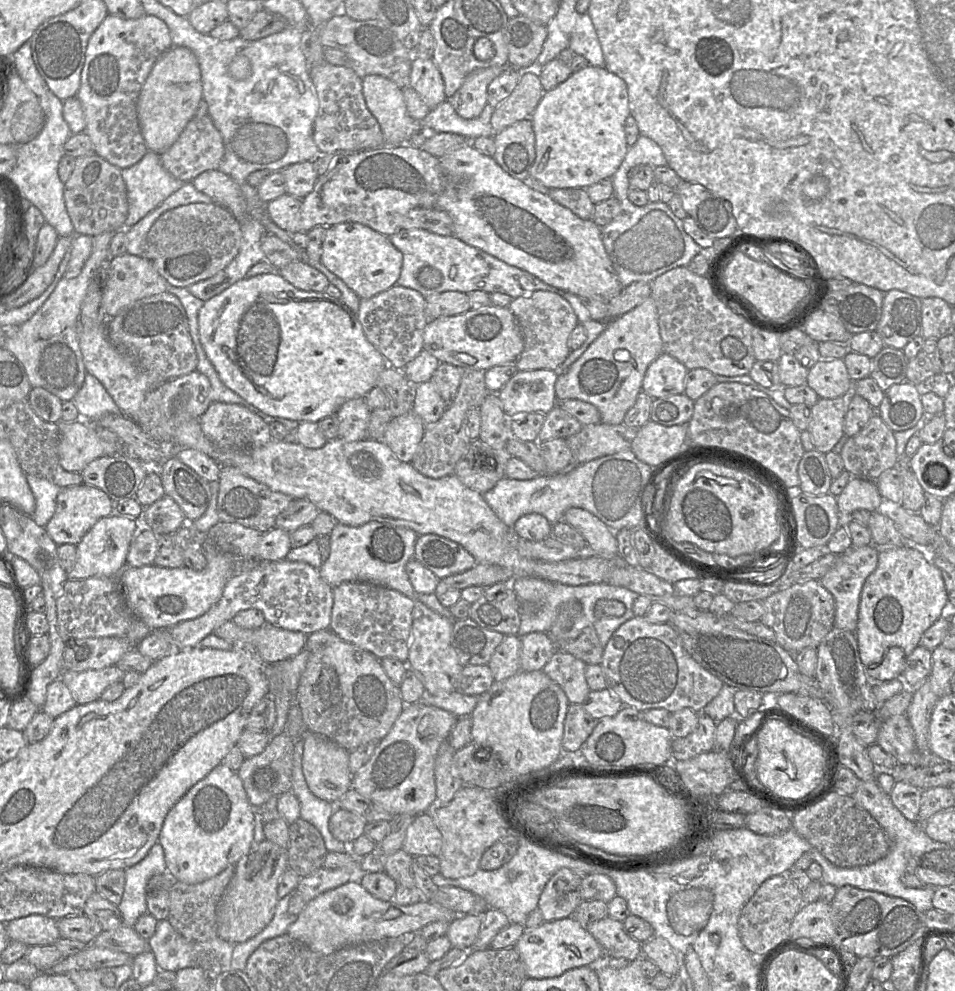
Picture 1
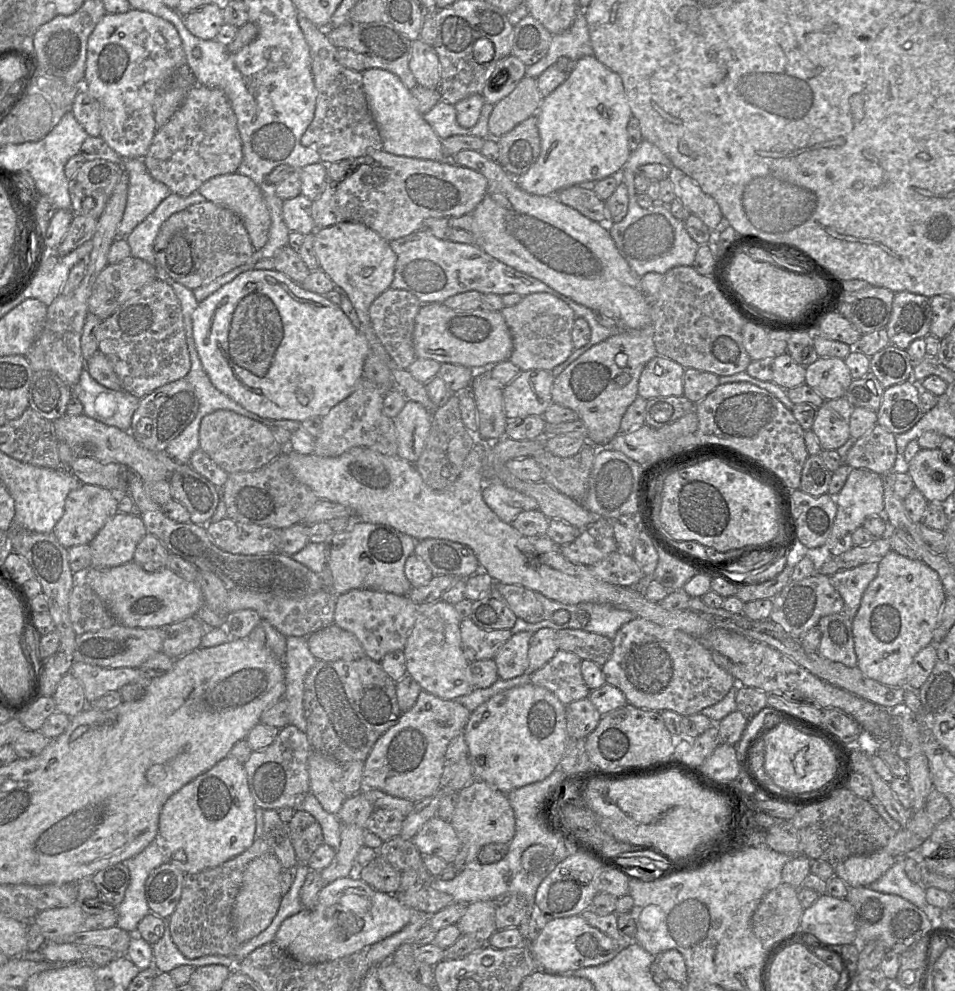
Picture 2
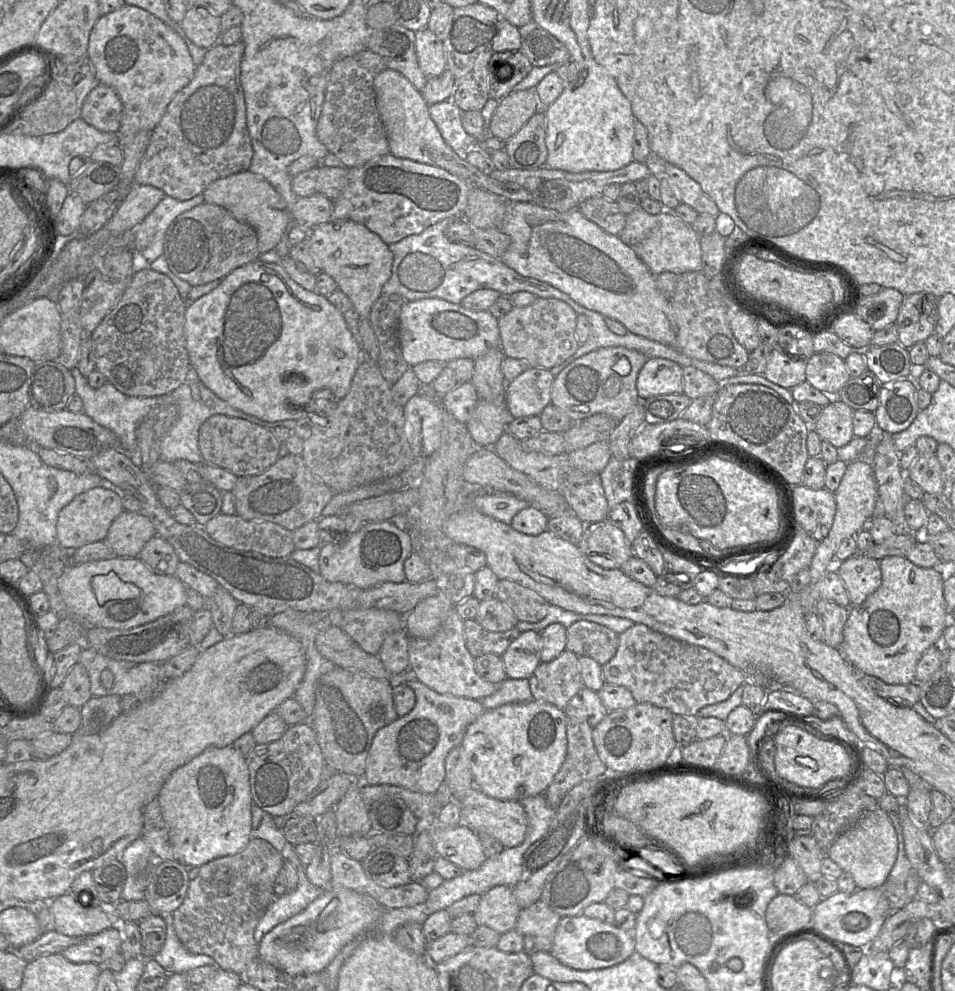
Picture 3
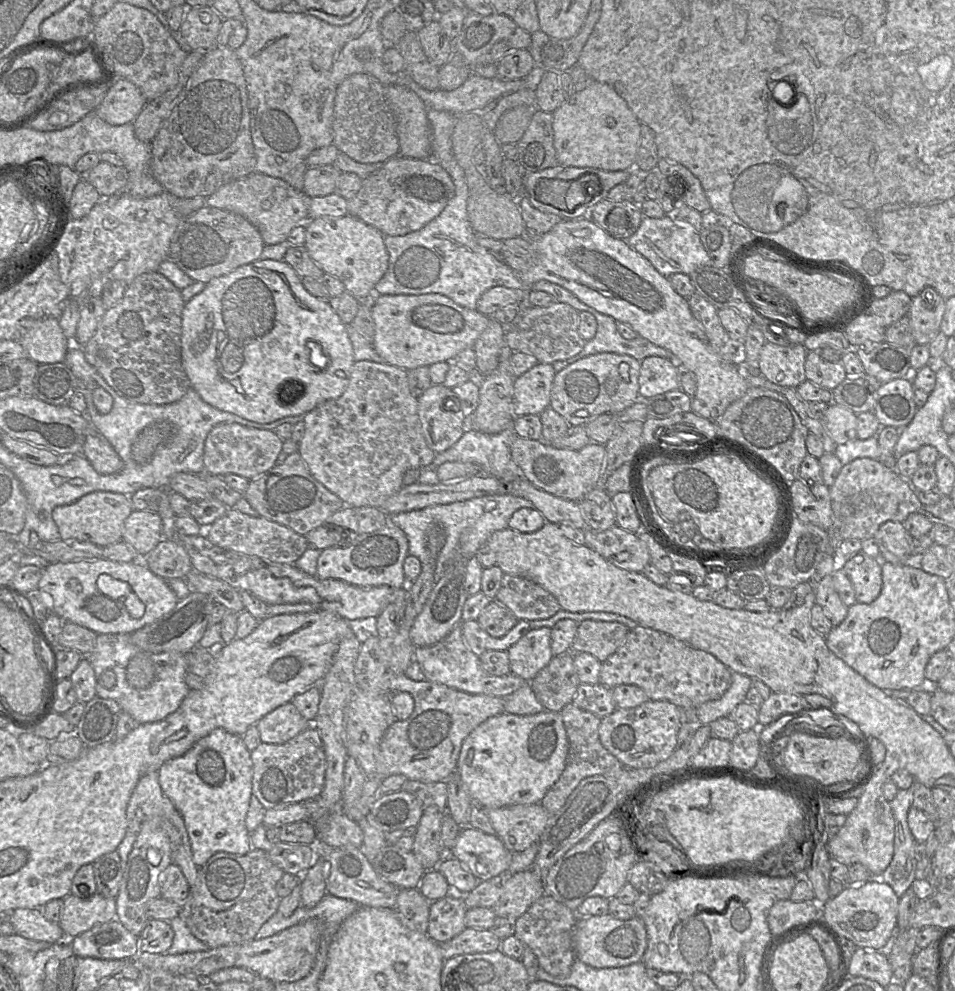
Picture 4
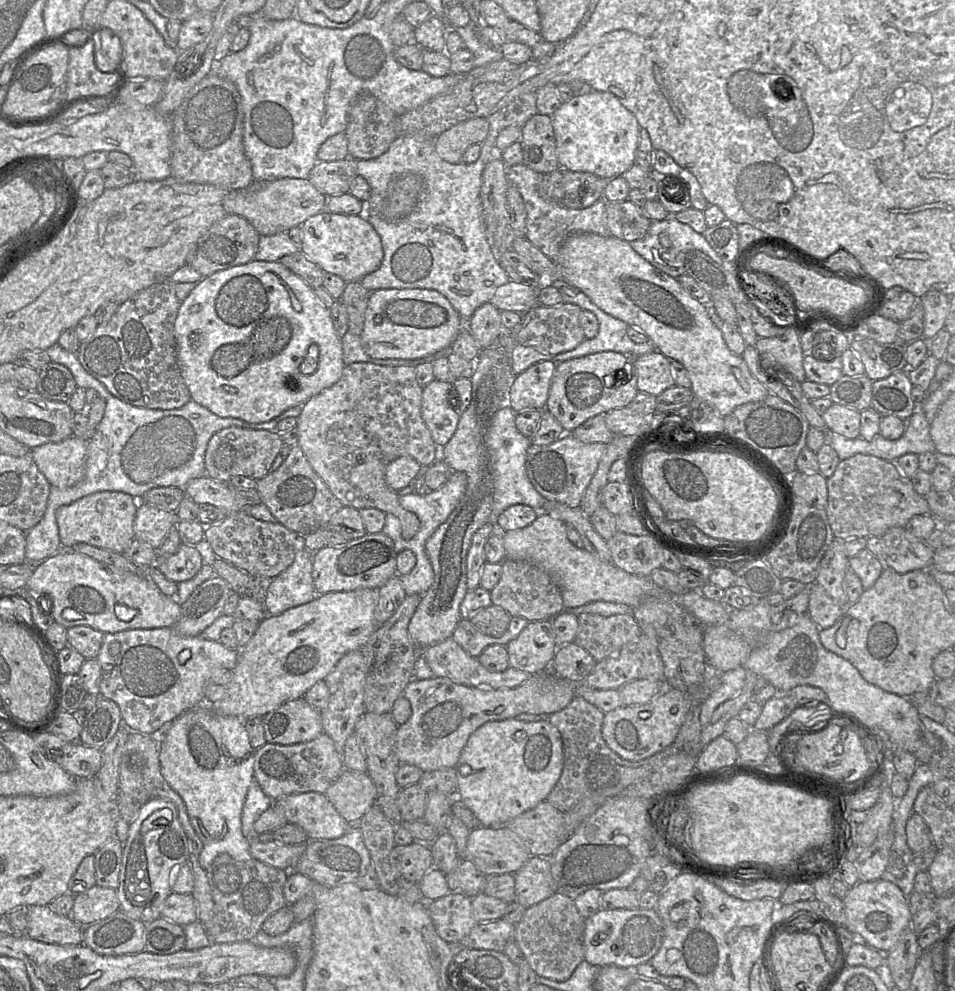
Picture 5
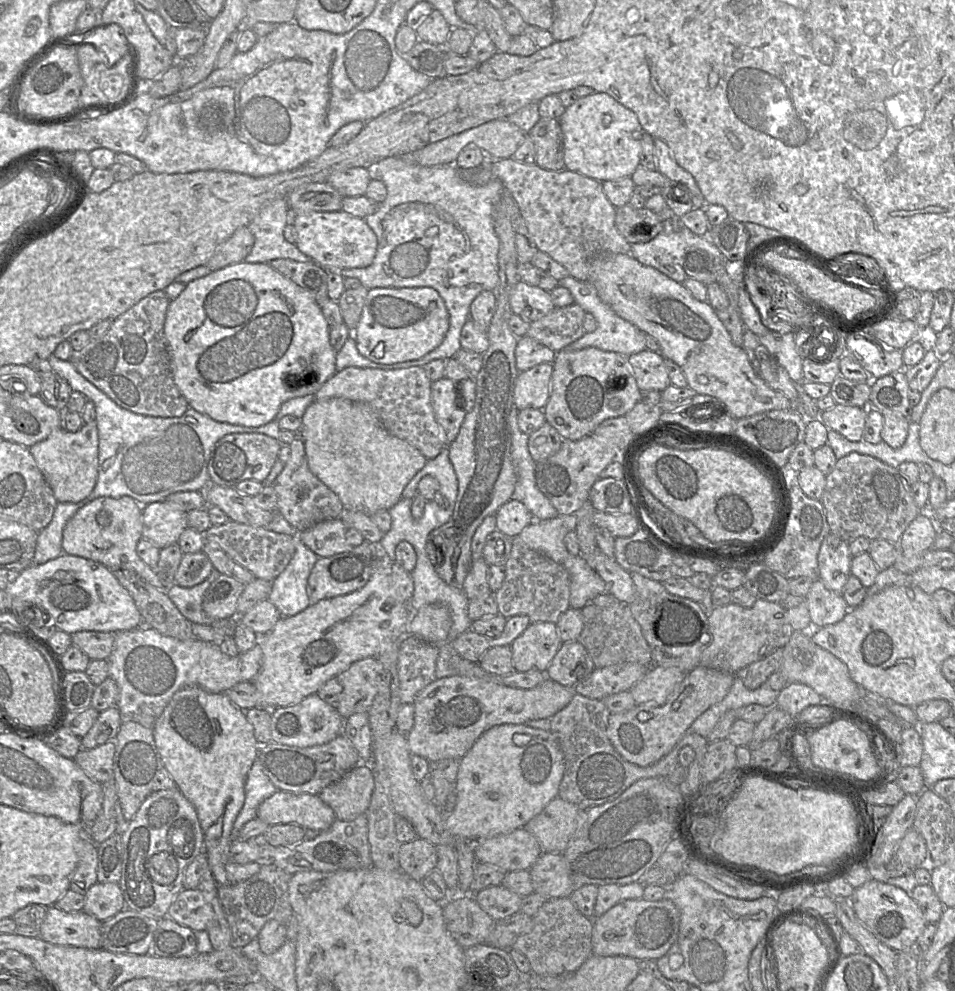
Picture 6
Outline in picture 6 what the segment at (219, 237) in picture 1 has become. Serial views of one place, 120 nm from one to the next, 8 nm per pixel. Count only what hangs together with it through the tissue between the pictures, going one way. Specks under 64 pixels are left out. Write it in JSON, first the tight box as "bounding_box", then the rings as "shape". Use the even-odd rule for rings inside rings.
{"bounding_box":[206,226,254,270],"shape":[[[243,226],[221,244],[219,244],[206,266],[211,270],[219,270],[228,265],[242,262],[251,252],[254,236],[248,226]]]}

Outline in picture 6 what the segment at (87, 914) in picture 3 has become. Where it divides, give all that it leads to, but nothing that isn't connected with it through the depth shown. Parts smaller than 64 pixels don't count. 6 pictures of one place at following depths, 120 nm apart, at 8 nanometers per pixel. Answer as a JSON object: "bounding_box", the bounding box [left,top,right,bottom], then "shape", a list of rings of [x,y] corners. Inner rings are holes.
{"bounding_box":[83,882,125,922],"shape":[[[96,882],[84,897],[83,911],[100,922],[125,909],[125,900],[119,883]]]}

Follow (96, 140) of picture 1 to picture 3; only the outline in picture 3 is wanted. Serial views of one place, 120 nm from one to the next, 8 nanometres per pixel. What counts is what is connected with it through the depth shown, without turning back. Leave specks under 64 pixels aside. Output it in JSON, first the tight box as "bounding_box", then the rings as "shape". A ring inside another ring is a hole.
{"bounding_box":[87,4,196,143],"shape":[[[125,4],[101,15],[88,43],[87,57],[100,84],[116,90],[122,103],[117,143],[131,143],[140,131],[153,131],[174,95],[194,77],[196,65],[183,39],[161,19],[148,11]]]}

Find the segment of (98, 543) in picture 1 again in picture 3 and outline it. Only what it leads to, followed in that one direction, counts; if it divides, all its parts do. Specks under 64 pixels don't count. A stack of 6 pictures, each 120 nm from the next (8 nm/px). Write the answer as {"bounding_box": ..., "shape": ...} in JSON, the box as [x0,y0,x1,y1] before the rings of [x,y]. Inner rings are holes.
{"bounding_box":[103,511,156,558],"shape":[[[123,511],[112,522],[103,540],[121,558],[138,557],[143,546],[156,535],[151,520],[142,512]]]}

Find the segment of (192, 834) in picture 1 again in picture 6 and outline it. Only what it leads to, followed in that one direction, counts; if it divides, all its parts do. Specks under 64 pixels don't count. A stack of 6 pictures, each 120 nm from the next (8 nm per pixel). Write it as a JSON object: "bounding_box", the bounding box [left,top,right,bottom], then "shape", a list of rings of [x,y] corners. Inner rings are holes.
{"bounding_box":[153,687,260,885],"shape":[[[185,687],[173,695],[155,722],[153,736],[166,770],[196,810],[204,835],[204,852],[217,885],[234,885],[252,877],[260,870],[259,863],[229,861],[231,830],[243,806],[245,781],[260,746],[246,712],[224,693]]]}

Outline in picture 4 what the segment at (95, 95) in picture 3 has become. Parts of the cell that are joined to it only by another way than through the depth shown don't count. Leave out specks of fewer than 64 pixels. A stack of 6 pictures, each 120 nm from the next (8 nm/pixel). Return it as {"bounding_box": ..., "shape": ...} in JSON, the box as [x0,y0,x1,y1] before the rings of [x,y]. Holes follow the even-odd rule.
{"bounding_box":[94,78,146,126],"shape":[[[115,78],[94,111],[105,122],[117,126],[133,123],[146,103],[135,84],[125,78]]]}

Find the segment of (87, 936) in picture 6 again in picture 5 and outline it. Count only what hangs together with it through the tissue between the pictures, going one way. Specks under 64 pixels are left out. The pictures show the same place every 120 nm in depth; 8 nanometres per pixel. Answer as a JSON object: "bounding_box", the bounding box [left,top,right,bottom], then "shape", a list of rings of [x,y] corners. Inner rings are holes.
{"bounding_box":[26,906,83,945],"shape":[[[28,906],[26,935],[49,944],[81,945],[83,927],[71,916],[58,915],[48,906]]]}

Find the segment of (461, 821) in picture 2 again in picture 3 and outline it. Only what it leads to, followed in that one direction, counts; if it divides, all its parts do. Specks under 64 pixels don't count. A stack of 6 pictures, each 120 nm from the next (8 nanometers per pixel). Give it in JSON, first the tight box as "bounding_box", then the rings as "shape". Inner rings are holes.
{"bounding_box":[458,786,528,848],"shape":[[[475,786],[458,802],[462,824],[477,834],[484,833],[498,840],[504,848],[519,846],[525,839],[528,827],[526,812],[519,801],[502,801],[487,796]]]}

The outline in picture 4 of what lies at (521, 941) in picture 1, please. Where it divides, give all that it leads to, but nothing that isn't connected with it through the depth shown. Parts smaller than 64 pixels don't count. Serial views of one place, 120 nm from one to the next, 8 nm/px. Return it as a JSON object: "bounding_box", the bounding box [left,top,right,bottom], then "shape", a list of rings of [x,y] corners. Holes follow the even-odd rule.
{"bounding_box":[573,914,648,968],"shape":[[[610,914],[578,917],[573,943],[576,959],[594,968],[623,967],[642,961],[648,936],[641,917],[620,920]]]}

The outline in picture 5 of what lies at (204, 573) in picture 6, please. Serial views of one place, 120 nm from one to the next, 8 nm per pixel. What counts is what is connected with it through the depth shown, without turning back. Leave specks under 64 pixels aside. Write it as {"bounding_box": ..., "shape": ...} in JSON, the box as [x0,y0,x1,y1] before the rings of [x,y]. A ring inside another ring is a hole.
{"bounding_box":[155,544,203,582],"shape":[[[180,544],[178,550],[170,556],[158,556],[155,566],[163,575],[175,582],[193,578],[203,565],[202,555],[192,545]]]}

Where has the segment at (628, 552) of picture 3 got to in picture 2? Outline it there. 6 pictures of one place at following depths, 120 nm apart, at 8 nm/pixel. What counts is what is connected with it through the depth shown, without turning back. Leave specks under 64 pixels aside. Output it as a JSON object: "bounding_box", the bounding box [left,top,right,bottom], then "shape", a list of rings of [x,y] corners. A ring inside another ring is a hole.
{"bounding_box":[560,518,617,566],"shape":[[[594,518],[570,544],[560,547],[563,556],[574,564],[593,566],[617,551],[612,521]]]}

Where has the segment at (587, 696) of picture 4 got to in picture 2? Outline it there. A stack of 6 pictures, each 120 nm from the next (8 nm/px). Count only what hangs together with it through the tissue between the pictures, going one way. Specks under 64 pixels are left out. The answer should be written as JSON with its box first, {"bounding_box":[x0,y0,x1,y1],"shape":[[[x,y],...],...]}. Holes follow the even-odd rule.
{"bounding_box":[565,697,602,739],"shape":[[[588,697],[573,701],[565,708],[566,731],[572,739],[585,739],[595,730],[602,717]]]}

